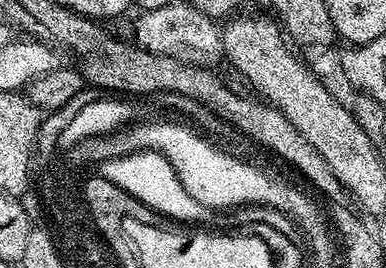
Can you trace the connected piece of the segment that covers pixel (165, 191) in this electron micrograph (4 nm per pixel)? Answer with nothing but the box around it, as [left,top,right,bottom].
[99,151,229,229]

